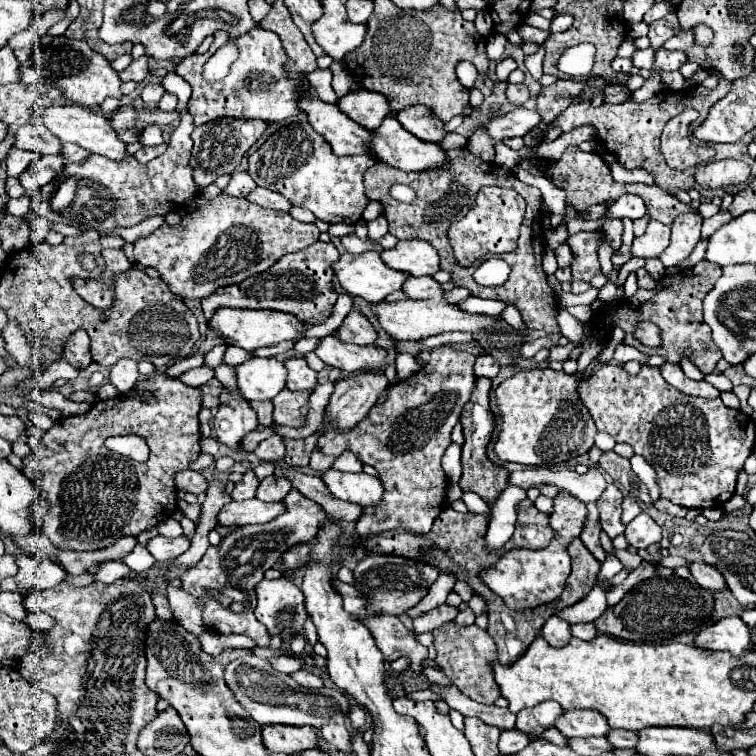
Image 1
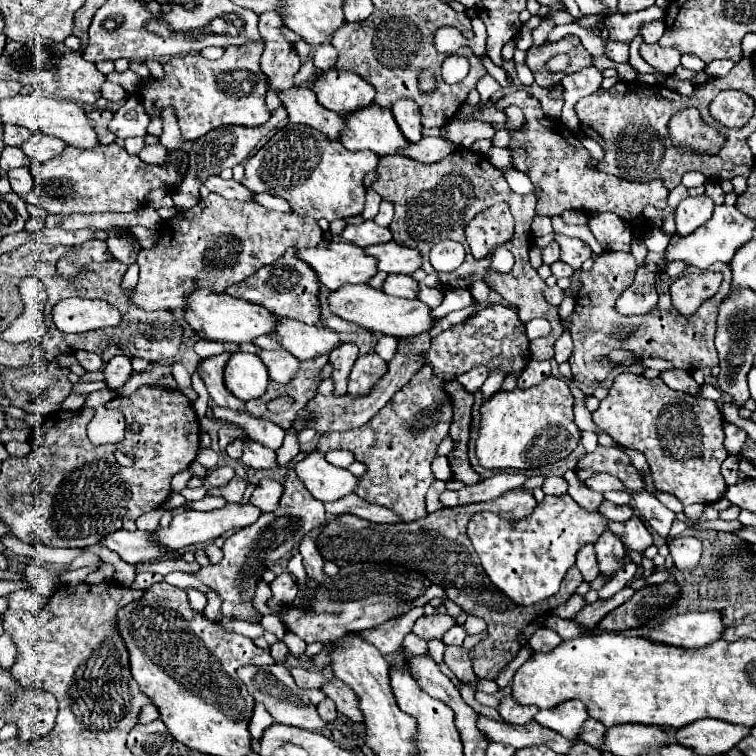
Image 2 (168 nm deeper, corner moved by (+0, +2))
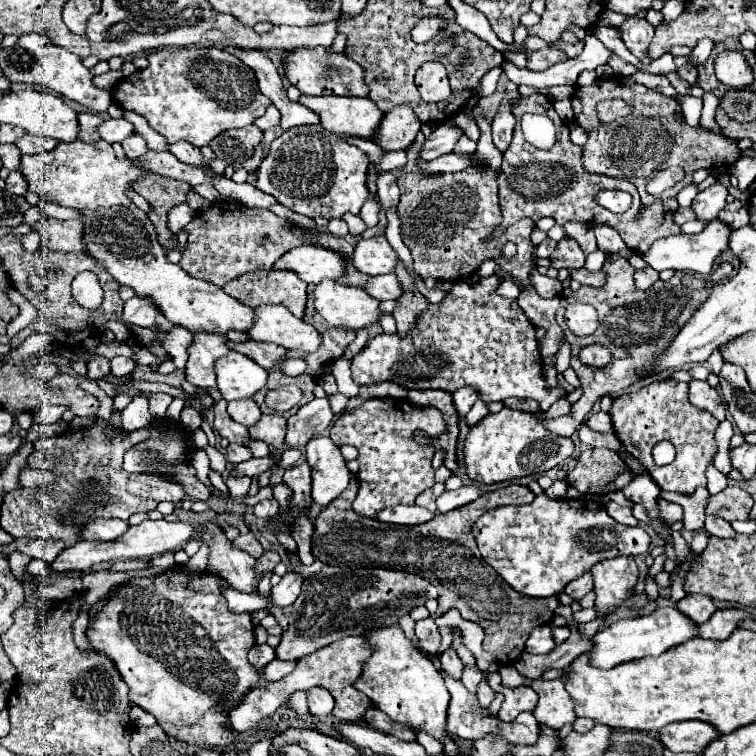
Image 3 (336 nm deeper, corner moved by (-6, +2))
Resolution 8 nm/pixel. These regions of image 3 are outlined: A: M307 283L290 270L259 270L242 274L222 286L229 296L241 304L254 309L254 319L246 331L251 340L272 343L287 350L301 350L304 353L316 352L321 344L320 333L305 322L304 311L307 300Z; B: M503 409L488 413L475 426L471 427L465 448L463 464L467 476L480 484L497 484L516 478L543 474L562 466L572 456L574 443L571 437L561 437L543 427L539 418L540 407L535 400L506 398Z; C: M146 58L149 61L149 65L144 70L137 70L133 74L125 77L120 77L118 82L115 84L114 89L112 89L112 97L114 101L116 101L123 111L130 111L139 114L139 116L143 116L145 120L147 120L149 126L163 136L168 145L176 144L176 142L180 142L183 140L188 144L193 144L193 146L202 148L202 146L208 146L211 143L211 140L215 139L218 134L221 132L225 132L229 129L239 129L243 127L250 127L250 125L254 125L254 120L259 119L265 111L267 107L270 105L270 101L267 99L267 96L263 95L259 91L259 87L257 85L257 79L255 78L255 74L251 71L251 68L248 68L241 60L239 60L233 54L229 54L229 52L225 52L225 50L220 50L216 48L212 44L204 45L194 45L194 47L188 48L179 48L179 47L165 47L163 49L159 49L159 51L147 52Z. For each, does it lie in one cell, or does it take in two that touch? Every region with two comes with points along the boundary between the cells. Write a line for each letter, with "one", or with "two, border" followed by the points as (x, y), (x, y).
A: two, border (253, 308), (261, 304), (282, 304), (302, 319)
B: two, border (505, 407), (522, 410), (538, 414)
C: one

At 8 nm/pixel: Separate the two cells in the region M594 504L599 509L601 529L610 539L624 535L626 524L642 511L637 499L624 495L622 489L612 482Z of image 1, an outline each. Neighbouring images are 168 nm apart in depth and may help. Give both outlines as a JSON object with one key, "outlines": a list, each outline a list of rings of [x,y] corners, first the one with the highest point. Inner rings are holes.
{"outlines":[[[[610,482],[599,500],[594,502],[599,509],[601,529],[610,539],[624,535],[626,525],[621,522],[622,501],[624,493],[616,483]]],[[[624,495],[621,513],[621,522],[623,522],[623,525],[629,524],[633,518],[641,514],[641,511],[637,499],[629,495]]]]}

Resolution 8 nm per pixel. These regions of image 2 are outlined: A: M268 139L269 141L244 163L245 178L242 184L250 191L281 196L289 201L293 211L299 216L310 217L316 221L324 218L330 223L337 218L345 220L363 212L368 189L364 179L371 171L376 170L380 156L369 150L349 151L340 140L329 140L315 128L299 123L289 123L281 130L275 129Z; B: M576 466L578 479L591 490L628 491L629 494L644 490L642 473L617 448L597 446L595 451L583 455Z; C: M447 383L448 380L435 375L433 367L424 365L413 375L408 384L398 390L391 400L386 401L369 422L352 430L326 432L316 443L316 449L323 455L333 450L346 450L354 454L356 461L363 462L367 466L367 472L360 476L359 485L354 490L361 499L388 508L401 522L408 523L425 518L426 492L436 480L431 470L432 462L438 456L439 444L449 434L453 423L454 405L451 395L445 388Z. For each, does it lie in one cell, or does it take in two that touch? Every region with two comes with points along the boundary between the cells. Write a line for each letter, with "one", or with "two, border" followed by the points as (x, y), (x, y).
A: one
B: two, border (582, 481), (596, 472), (607, 472), (614, 475), (624, 485), (626, 490)
C: one

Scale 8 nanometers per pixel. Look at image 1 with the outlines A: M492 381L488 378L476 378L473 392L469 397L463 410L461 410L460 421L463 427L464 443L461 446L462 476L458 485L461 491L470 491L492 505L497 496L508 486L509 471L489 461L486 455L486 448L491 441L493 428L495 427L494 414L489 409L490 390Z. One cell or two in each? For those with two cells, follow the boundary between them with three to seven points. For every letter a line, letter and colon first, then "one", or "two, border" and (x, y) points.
A: one

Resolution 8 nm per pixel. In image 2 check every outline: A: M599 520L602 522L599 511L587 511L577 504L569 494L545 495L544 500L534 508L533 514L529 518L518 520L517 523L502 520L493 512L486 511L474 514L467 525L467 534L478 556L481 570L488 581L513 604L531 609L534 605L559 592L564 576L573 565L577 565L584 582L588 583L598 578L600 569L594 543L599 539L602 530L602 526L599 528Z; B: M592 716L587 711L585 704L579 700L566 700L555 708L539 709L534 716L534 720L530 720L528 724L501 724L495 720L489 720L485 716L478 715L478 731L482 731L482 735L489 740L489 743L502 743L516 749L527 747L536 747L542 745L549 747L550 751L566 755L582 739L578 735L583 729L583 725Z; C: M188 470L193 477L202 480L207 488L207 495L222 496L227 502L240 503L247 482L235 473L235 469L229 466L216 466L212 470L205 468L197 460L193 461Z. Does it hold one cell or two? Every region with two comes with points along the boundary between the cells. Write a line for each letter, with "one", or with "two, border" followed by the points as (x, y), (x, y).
A: two, border (593, 543), (586, 543), (576, 553), (576, 564)
B: two, border (534, 720), (566, 738), (572, 738), (577, 735)
C: two, border (237, 474), (220, 488), (207, 488)

